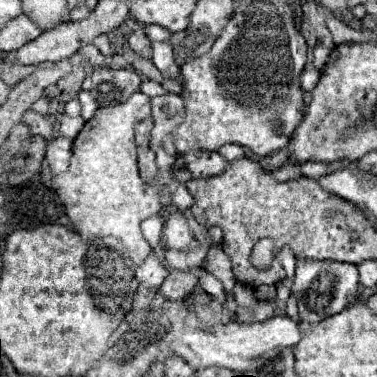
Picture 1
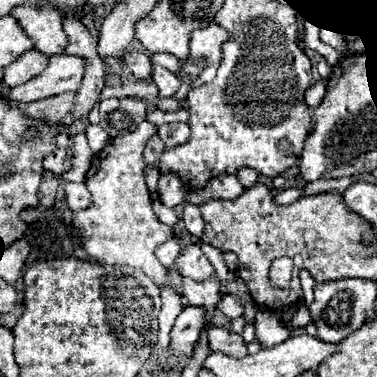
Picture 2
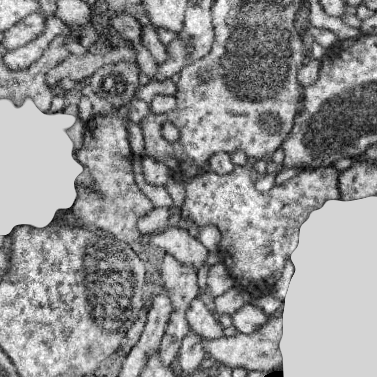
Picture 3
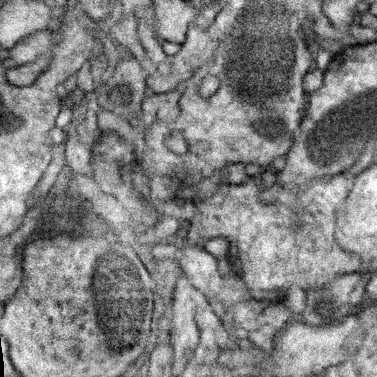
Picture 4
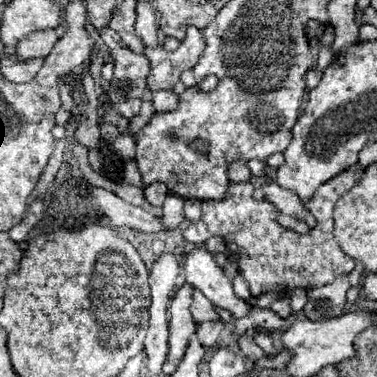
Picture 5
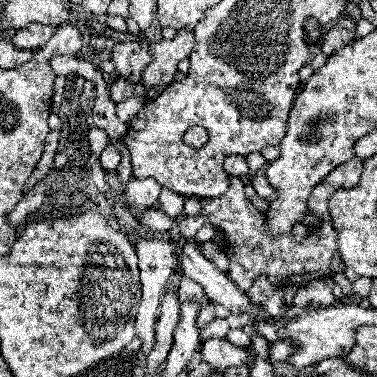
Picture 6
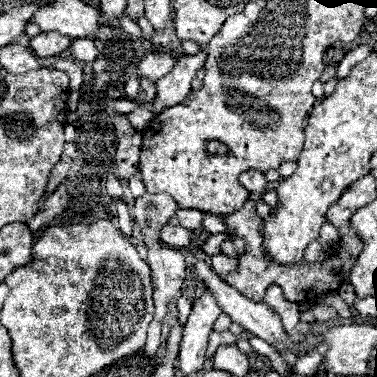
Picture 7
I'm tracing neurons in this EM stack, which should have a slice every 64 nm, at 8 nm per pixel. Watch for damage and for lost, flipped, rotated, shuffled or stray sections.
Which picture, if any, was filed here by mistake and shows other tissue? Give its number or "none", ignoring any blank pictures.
none

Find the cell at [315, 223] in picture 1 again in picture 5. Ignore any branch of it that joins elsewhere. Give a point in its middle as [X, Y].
[273, 260]

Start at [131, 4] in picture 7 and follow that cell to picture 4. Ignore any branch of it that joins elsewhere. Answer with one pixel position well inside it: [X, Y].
[126, 32]

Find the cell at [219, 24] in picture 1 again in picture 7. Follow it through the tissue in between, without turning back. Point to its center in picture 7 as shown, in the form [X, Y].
[175, 88]

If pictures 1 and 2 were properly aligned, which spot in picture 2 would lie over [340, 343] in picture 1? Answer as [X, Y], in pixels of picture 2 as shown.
[363, 359]

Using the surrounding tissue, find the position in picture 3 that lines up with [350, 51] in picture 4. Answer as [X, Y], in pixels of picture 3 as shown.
[346, 44]

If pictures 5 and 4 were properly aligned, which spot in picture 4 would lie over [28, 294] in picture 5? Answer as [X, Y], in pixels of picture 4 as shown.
[30, 298]

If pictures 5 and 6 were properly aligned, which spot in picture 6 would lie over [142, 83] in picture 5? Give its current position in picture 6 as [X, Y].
[137, 74]

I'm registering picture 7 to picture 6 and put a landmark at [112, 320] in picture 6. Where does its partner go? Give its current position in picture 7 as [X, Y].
[122, 330]

